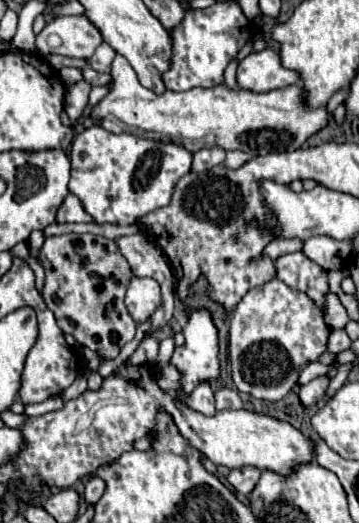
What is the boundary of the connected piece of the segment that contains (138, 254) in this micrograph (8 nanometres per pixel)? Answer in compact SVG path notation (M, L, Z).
M143 233L119 237L115 243L117 243L121 255L131 265L131 271L135 277L153 277L161 285L163 305L149 319L151 329L147 335L151 335L153 331L167 325L173 315L173 301L175 301L175 281L173 279L175 279L175 275L173 275L171 263L163 255L163 251L155 245L155 241L151 241Z

